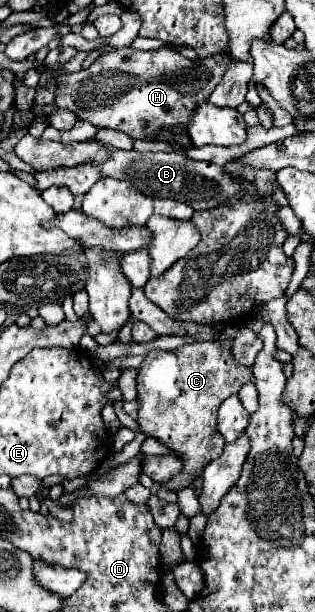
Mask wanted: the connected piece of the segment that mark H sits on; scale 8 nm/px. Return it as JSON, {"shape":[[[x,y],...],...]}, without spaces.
{"shape":[[[121,48],[121,50],[113,50],[109,54],[99,56],[95,64],[87,70],[63,74],[63,82],[59,82],[59,90],[55,92],[55,104],[59,108],[71,110],[75,116],[95,126],[125,132],[135,140],[147,140],[147,138],[153,138],[155,132],[163,128],[177,128],[177,126],[187,128],[195,104],[205,102],[211,96],[215,86],[221,82],[227,70],[227,64],[229,64],[227,52],[207,56],[207,58],[187,60],[169,48],[159,48],[159,50]]]}

